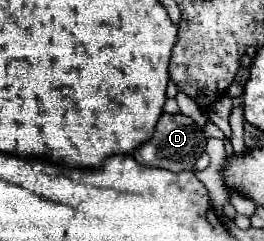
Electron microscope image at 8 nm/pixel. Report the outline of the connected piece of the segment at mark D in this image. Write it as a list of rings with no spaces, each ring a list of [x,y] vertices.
[[[163,113],[157,127],[155,127],[155,133],[153,137],[141,145],[139,149],[135,149],[133,157],[143,163],[143,165],[151,165],[151,167],[161,167],[161,169],[167,169],[167,171],[173,171],[173,173],[181,173],[181,171],[191,171],[195,161],[199,159],[199,155],[205,151],[205,135],[203,131],[187,117],[187,115],[169,115],[169,113]]]

